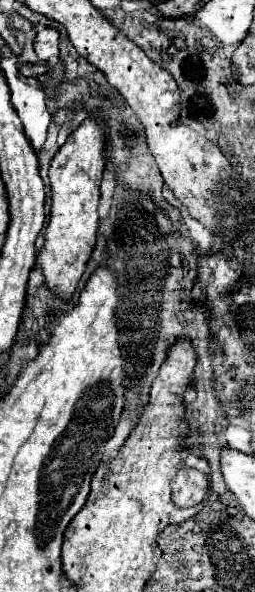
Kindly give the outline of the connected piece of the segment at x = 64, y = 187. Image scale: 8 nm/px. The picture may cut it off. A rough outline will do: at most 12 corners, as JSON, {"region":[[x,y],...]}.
{"region":[[87,119],[51,161],[45,287],[75,293],[95,245],[103,131]]}

